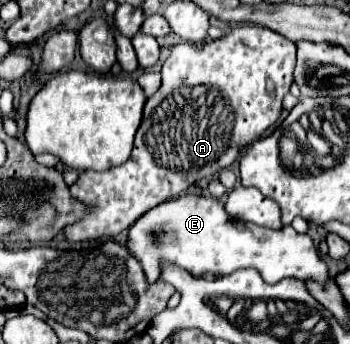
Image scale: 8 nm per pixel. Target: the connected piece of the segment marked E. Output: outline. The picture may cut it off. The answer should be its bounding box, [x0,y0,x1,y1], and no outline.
[127,195,329,285]

